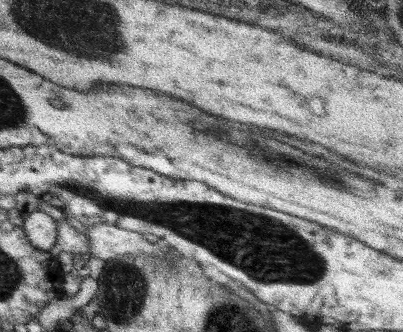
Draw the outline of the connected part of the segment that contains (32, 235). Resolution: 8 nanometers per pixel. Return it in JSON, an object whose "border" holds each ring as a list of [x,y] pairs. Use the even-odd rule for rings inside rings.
{"border":[[[41,211],[30,212],[25,218],[23,230],[31,246],[38,251],[54,251],[57,244],[58,223]]]}

